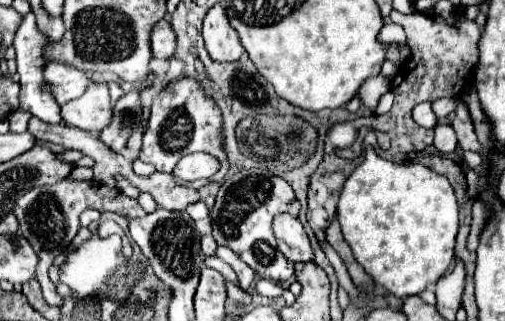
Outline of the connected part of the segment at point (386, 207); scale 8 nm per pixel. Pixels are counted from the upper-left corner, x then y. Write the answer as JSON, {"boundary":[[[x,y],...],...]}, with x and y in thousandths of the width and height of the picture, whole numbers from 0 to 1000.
{"boundary":[[[725,470],[721,508],[713,508],[681,570],[665,676],[705,813],[725,838],[725,850],[737,857],[745,888],[784,925],[800,931],[832,919],[848,888],[859,888],[883,850],[899,807],[899,757],[907,732],[903,614],[887,558],[840,514],[776,508],[749,489],[745,470]]]}

